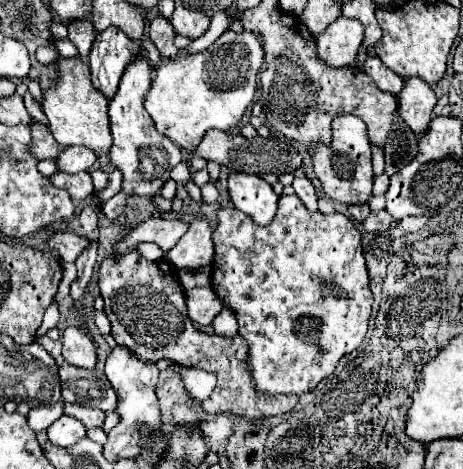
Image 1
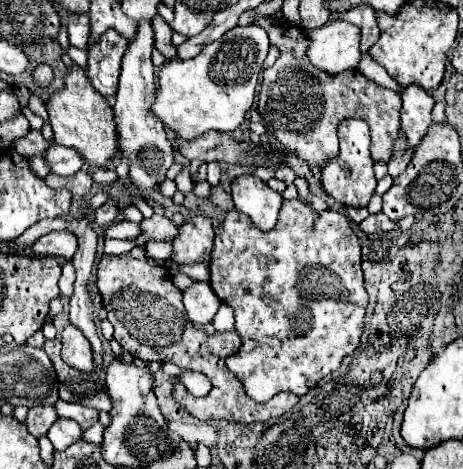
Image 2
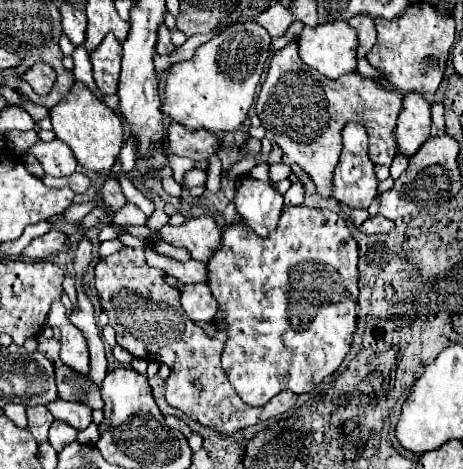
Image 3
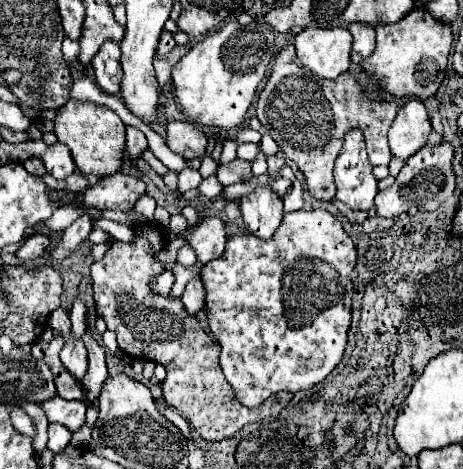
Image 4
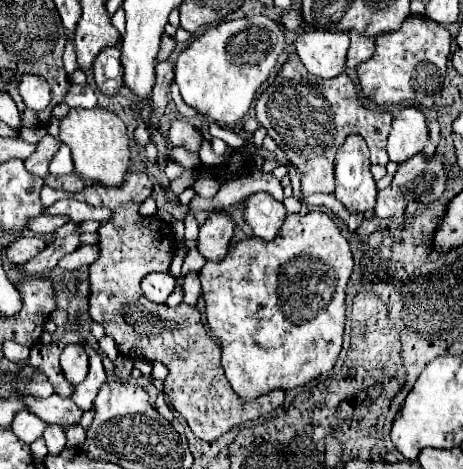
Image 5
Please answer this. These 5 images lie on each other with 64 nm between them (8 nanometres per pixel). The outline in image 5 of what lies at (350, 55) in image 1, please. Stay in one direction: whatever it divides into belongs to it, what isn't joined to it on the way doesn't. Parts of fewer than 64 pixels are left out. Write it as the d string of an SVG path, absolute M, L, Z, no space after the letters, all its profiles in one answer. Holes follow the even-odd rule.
M310 30L298 36L296 52L306 70L320 78L334 78L344 72L348 34L346 32L320 32Z

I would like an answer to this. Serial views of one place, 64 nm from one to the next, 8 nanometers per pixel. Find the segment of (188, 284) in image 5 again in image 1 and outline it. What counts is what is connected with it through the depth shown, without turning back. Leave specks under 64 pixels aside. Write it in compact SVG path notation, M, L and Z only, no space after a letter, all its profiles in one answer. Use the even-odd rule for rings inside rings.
M212 286L192 288L186 292L186 306L190 319L198 324L210 324L222 310L222 300L218 300Z

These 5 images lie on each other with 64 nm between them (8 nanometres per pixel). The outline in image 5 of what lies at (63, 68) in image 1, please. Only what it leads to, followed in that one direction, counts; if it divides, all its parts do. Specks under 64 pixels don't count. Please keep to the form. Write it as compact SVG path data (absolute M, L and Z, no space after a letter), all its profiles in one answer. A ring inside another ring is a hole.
M70 108L68 116L60 120L60 140L70 146L74 172L84 180L92 180L104 188L118 188L124 184L132 152L130 152L130 138L126 132L124 122L104 108Z

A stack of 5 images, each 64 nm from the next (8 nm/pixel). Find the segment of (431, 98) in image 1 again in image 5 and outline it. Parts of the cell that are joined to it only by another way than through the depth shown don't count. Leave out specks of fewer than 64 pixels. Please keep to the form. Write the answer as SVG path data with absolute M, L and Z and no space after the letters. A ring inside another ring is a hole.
M408 106L398 112L394 118L390 136L388 136L388 158L396 164L406 162L408 158L416 156L424 150L428 140L428 128L426 128L426 116L422 110Z

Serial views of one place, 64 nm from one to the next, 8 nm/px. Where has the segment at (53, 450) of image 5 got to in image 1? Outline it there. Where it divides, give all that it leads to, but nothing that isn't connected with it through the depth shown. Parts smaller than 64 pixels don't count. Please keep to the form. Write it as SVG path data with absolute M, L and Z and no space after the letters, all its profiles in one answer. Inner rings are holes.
M60 416L50 428L48 428L48 438L54 446L60 448L68 448L72 444L76 444L78 440L82 440L86 436L86 428L70 416Z

